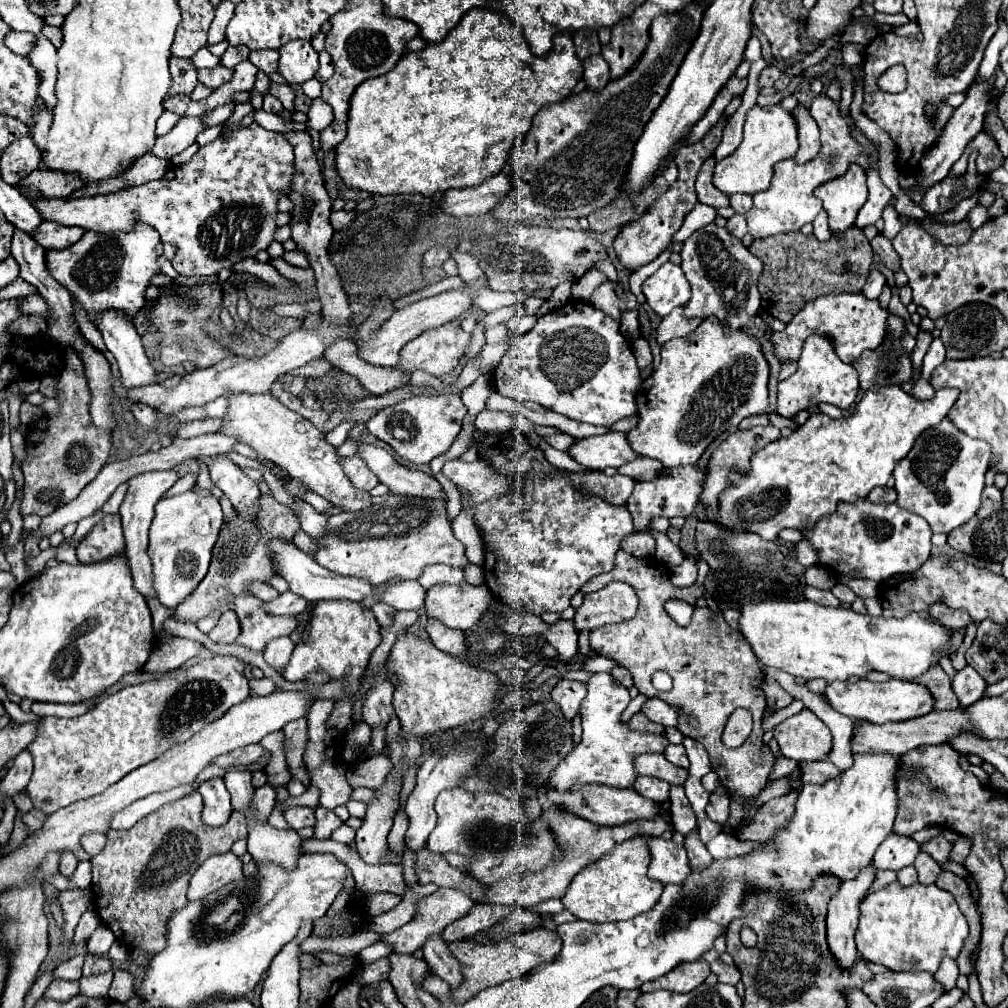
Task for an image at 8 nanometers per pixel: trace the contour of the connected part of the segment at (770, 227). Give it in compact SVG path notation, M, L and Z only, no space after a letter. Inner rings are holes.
M817 96L811 104L811 116L815 118L819 130L821 130L821 144L825 144L815 160L809 164L795 164L795 160L783 160L777 164L771 186L765 192L759 192L753 196L753 208L745 214L749 224L749 234L753 238L767 238L775 234L795 232L801 230L803 224L813 222L817 214L823 209L821 201L813 193L815 188L831 178L843 176L847 166L851 162L861 164L865 170L869 168L869 160L877 166L877 148L873 150L873 156L869 158L863 148L855 142L851 136L851 128L845 118L839 114L839 104L829 100L827 96Z

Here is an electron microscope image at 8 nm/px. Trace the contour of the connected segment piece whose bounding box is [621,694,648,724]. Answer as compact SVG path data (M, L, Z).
M638 694L635 698L633 698L629 703L629 706L625 709L625 712L623 712L621 716L621 720L623 720L623 723L628 724L631 716L637 713L647 700L648 697L643 694Z

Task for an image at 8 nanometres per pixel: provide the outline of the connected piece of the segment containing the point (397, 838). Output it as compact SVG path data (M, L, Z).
M403 804L399 806L397 810L397 816L395 816L395 824L389 832L389 848L397 854L401 854L405 850L405 844L403 844L403 836L405 836L405 830L407 830L407 816L405 816L405 810L403 810Z

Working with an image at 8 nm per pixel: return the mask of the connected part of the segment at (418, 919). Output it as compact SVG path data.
M439 888L435 894L425 896L423 900L419 900L419 904L417 904L417 916L411 922L407 922L405 926L397 928L395 932L391 932L391 934L387 934L383 938L387 938L387 942L393 944L393 950L395 952L413 954L417 948L421 948L425 944L425 940L431 934L441 932L453 920L459 920L461 916L467 916L467 912L473 908L473 904L475 904L475 900L471 898L471 894L467 890L459 890L459 888Z

